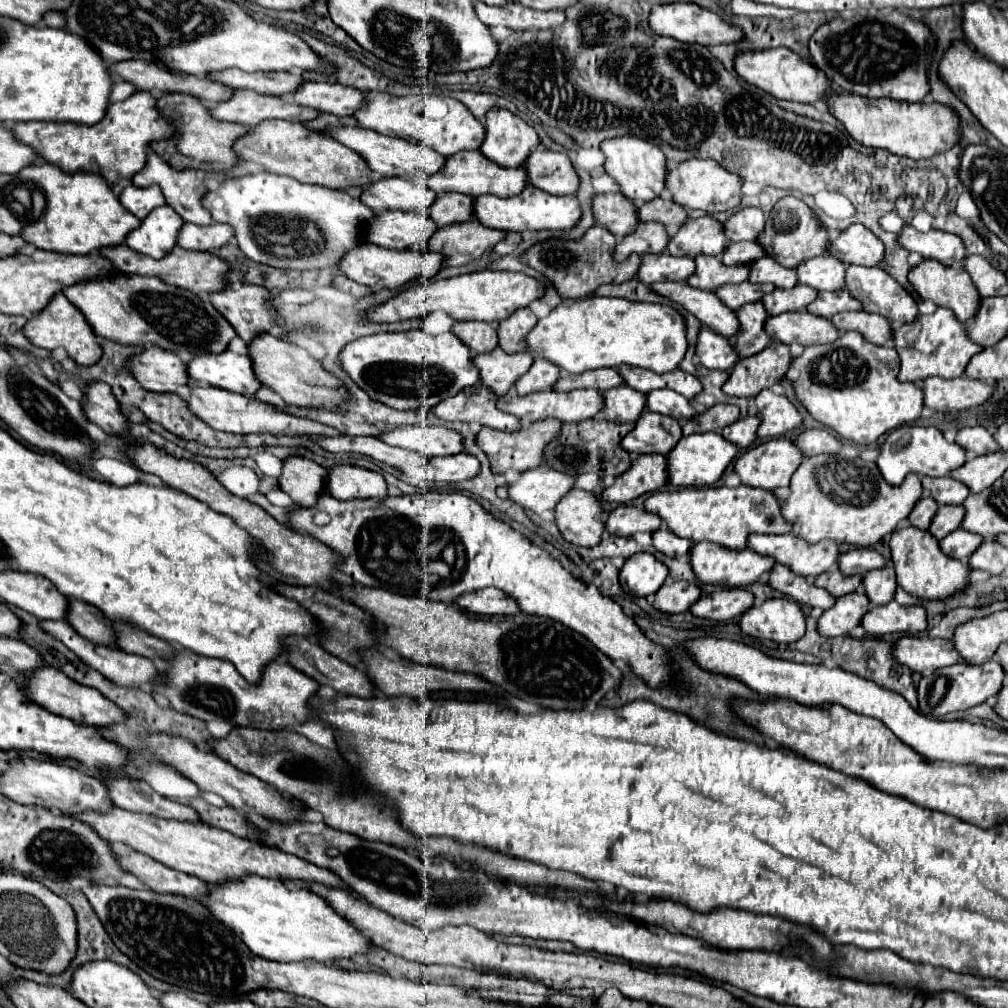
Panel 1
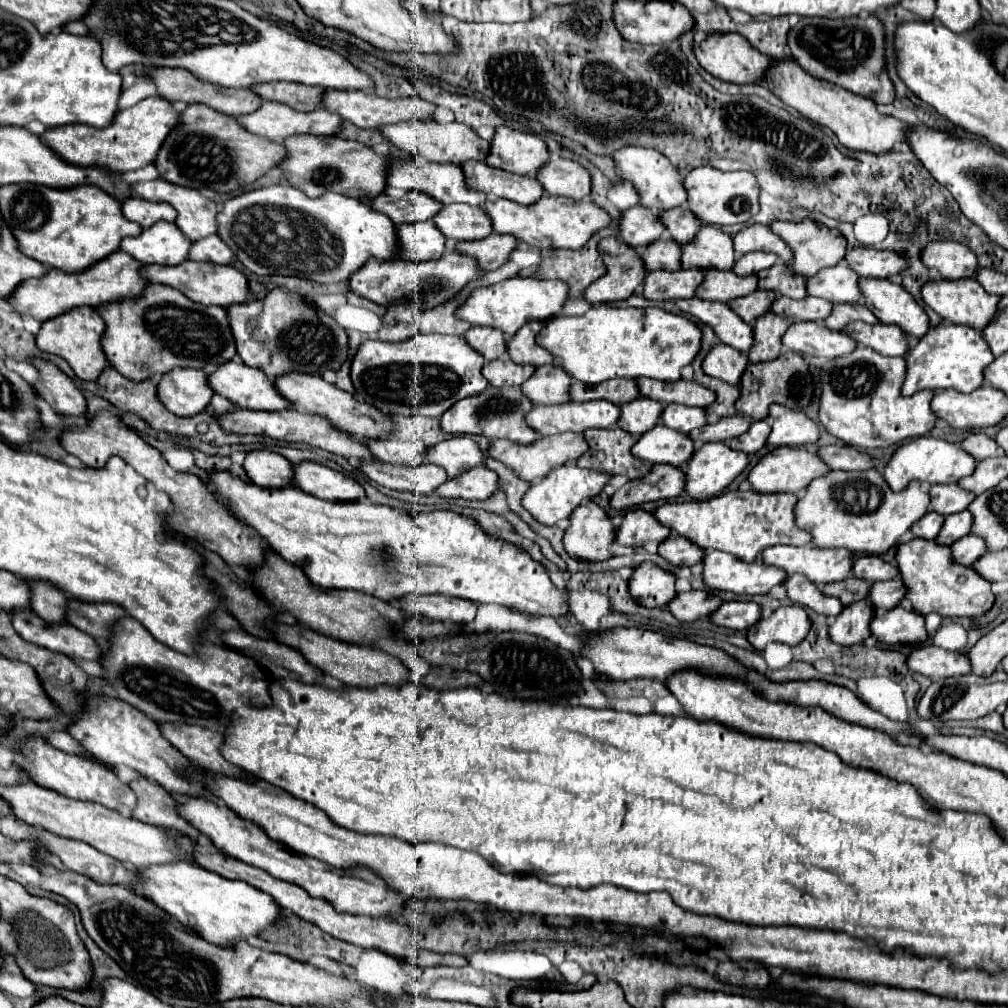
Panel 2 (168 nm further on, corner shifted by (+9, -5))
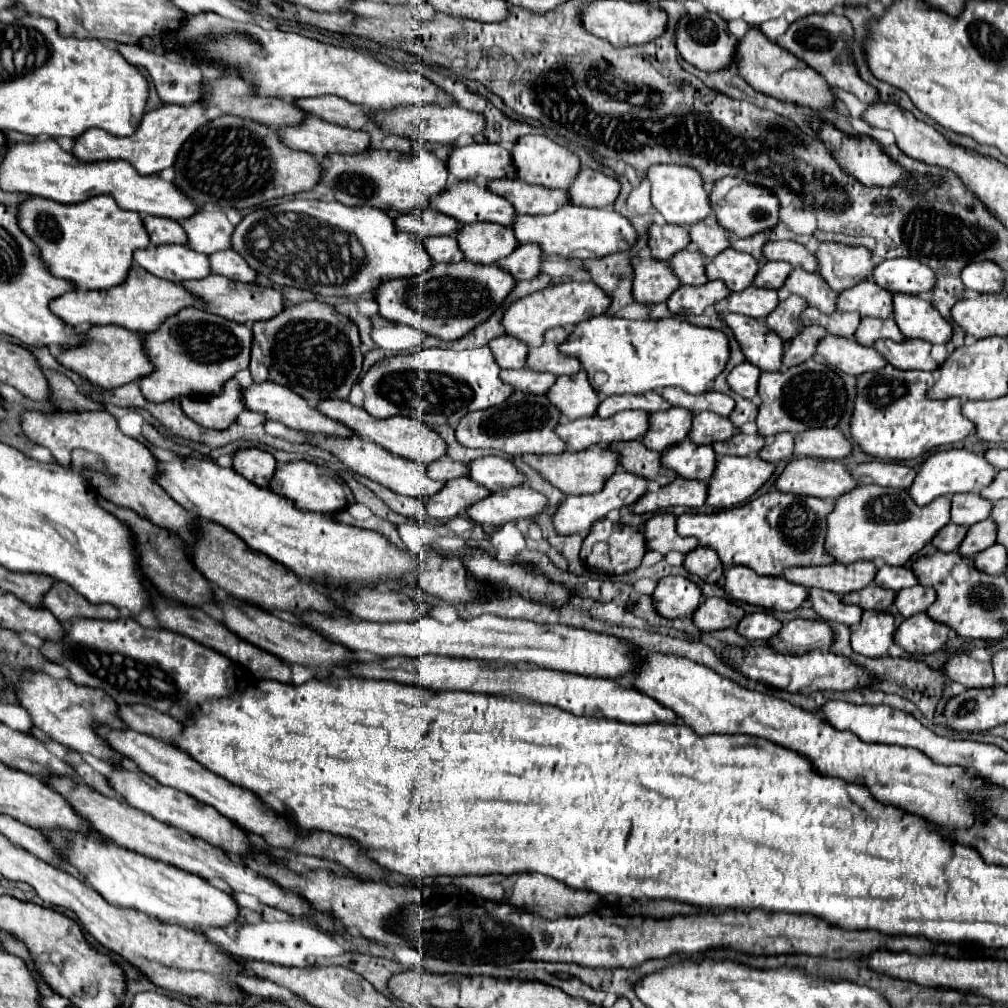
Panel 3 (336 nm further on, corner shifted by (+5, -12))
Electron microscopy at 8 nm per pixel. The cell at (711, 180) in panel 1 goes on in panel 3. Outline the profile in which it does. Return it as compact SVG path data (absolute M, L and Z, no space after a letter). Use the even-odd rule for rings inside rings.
M724 177L722 181L716 181L716 185L710 191L710 205L714 207L716 221L720 221L724 229L738 237L750 237L778 223L778 197L768 189L752 185L740 177Z

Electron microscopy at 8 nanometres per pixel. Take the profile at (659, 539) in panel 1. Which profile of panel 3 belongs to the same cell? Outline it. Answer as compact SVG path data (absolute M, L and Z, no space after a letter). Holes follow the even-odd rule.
M696 547L690 553L686 553L684 569L708 583L716 583L724 573L724 565L720 563L718 555L708 547Z

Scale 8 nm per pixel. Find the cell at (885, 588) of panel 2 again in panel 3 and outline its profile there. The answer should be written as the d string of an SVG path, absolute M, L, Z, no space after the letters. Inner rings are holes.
M914 585L910 589L904 589L904 591L896 593L894 609L906 619L906 617L912 617L916 613L926 611L934 603L934 599L936 599L934 589L922 587L922 585Z

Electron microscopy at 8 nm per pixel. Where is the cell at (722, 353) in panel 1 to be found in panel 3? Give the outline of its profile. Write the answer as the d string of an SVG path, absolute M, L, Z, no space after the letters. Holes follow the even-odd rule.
M748 361L736 365L726 381L730 385L730 389L746 399L754 399L756 397L756 385L758 385L758 377L760 377L760 369Z

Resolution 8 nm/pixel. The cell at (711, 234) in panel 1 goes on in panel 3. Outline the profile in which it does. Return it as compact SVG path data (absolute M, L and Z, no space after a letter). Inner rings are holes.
M724 249L724 253L718 253L712 261L706 263L708 279L724 281L730 291L742 291L748 285L752 285L756 271L756 259L736 249Z

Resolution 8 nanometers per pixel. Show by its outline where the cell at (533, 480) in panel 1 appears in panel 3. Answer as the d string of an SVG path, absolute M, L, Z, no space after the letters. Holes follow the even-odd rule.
M618 469L616 473L612 473L612 477L608 477L602 491L590 493L590 495L566 495L560 501L560 505L556 507L556 513L552 515L552 525L554 525L558 535L572 535L576 531L588 533L588 529L594 521L604 519L606 513L612 509L620 509L622 505L632 505L644 493L646 493L646 479Z

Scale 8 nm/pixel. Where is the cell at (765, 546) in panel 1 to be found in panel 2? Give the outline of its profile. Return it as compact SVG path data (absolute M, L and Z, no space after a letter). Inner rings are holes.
M772 546L764 550L762 560L788 574L804 574L810 582L822 586L846 580L852 574L854 554L844 548Z

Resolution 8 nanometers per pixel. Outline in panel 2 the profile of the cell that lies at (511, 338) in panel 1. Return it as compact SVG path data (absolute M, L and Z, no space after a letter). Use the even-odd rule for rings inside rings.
M528 322L528 326L520 328L516 336L508 338L508 356L518 364L544 366L552 364L556 358L542 346L536 344L536 336L540 334L544 322Z

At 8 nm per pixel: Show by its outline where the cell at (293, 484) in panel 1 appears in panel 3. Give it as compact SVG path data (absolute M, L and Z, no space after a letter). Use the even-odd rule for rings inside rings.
M242 449L234 453L234 469L258 487L268 487L276 473L276 459L260 449Z

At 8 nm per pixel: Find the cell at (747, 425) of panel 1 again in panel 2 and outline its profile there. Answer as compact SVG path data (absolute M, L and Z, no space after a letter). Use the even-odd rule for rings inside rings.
M766 420L764 422L752 422L752 430L748 430L748 434L744 434L744 438L734 438L732 442L728 442L728 446L732 446L732 450L756 454L760 448L766 446L770 430L772 428Z

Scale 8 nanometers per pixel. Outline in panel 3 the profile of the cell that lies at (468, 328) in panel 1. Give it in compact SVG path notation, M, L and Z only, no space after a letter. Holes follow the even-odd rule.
M500 335L488 343L488 347L494 353L496 363L502 369L522 369L526 355L528 355L528 345L514 339L512 335Z

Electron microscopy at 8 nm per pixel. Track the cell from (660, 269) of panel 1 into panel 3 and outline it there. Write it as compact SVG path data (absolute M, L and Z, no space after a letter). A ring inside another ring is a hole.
M708 281L704 285L680 285L666 301L674 315L702 315L706 307L724 299L730 291L722 281Z

